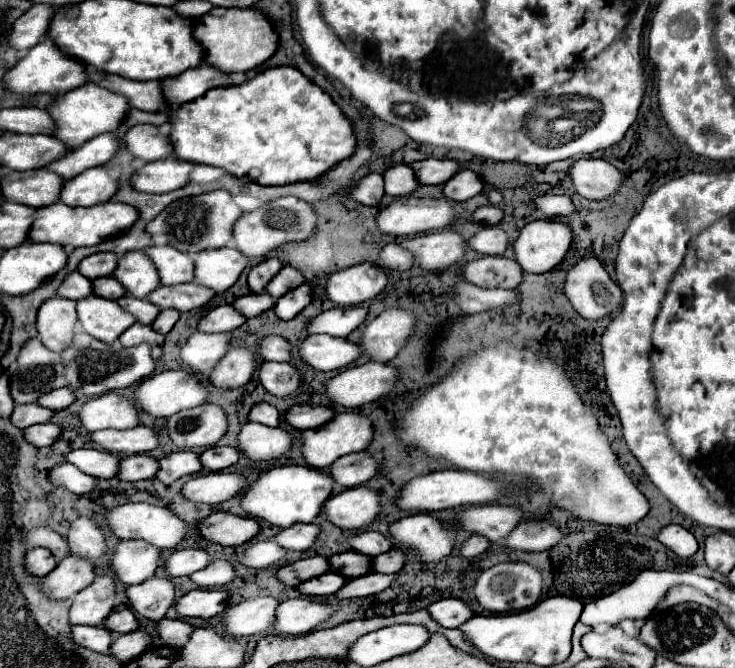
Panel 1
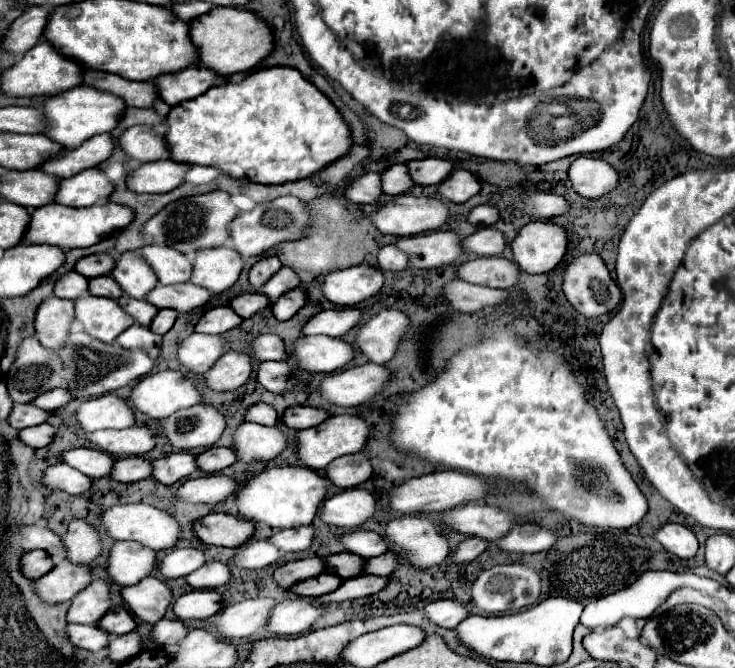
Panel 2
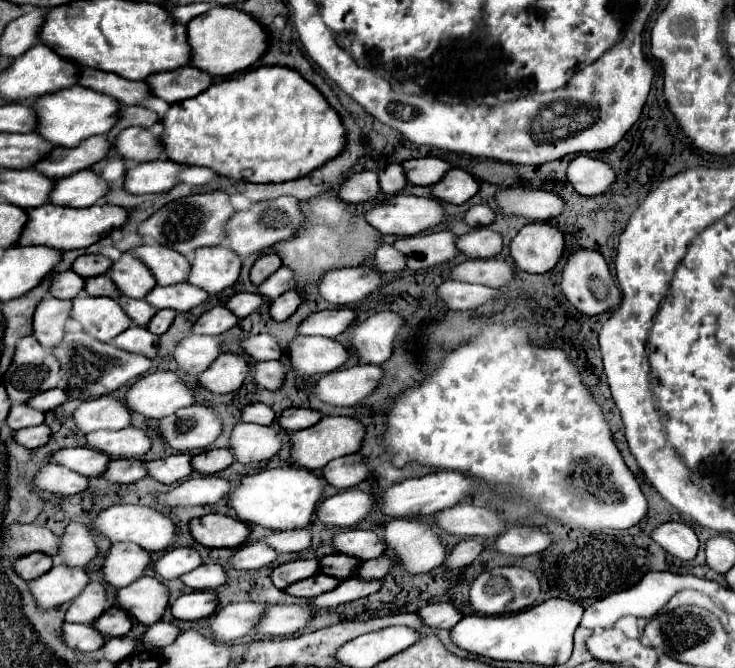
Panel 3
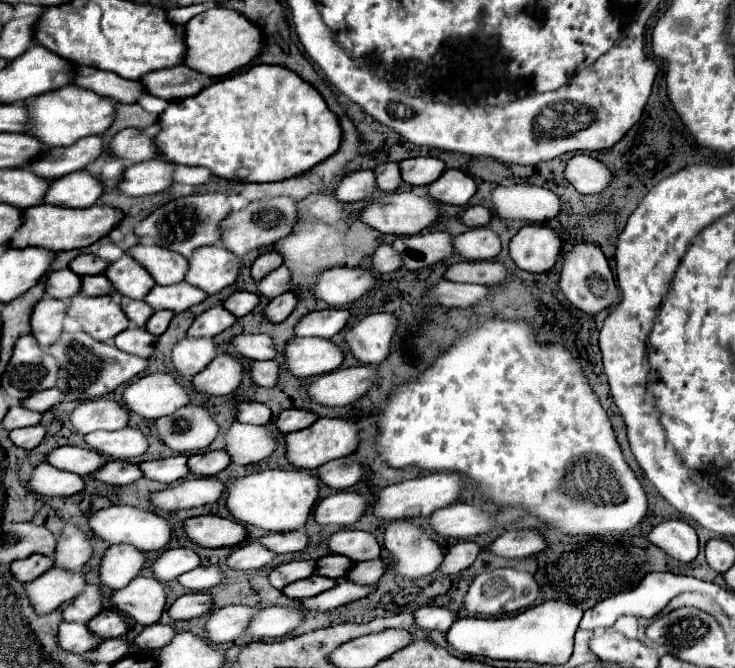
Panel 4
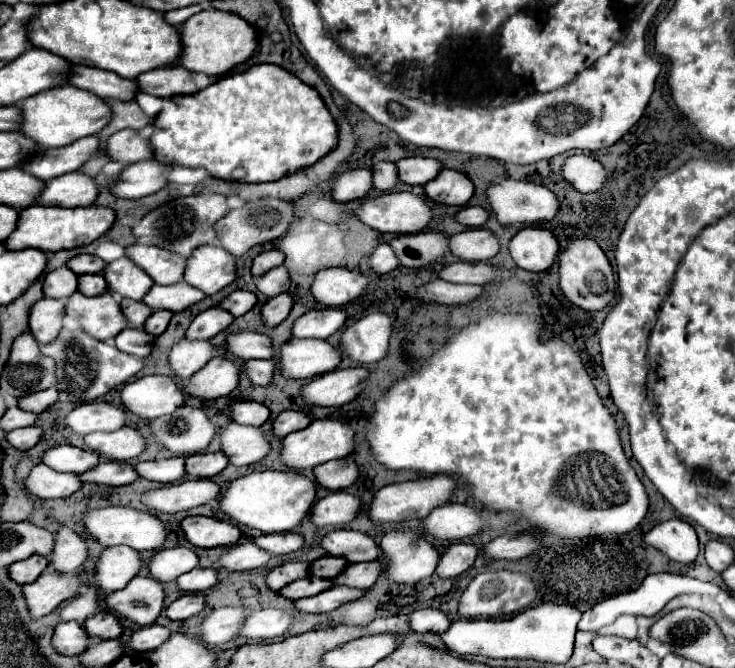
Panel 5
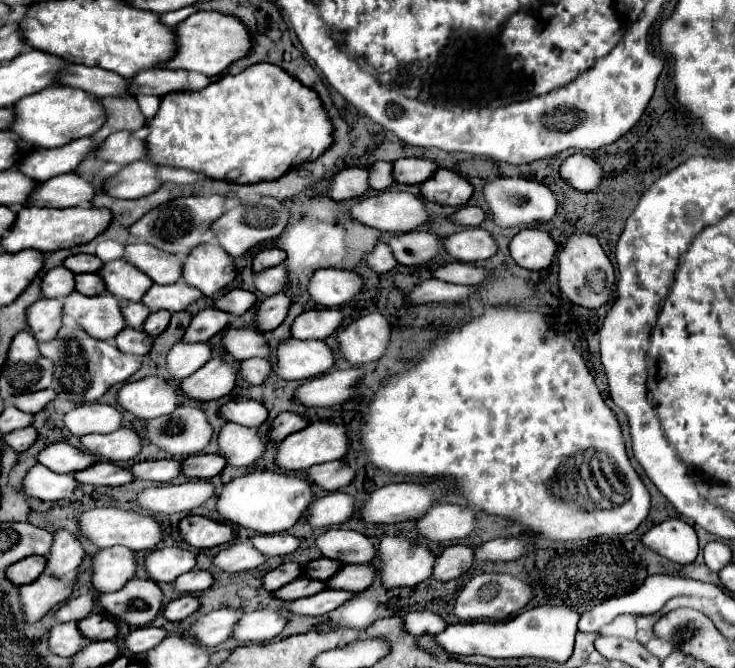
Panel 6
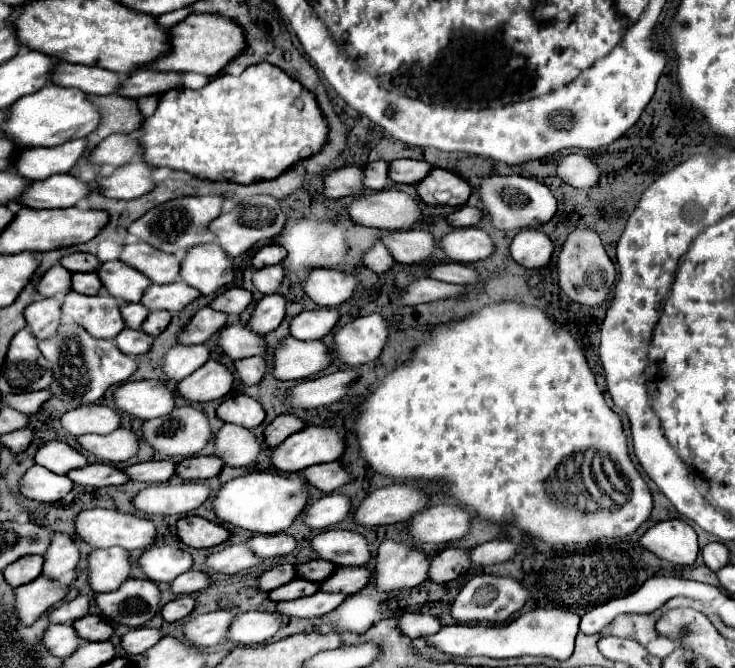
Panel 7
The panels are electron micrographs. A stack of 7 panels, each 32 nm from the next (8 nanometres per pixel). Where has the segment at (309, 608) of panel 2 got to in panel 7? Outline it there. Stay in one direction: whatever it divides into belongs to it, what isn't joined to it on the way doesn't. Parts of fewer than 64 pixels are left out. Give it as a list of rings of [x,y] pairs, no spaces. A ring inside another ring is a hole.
[[[272,612],[238,614],[228,628],[226,640],[240,644],[240,646],[262,644],[268,638],[272,638],[280,626],[282,626],[282,620]]]

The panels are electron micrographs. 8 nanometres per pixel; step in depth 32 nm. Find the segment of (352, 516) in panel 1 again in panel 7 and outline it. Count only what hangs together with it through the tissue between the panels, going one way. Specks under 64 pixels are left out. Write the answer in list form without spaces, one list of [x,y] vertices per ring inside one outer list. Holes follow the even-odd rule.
[[[326,494],[302,512],[304,524],[312,530],[324,530],[350,514],[350,498],[342,494]]]

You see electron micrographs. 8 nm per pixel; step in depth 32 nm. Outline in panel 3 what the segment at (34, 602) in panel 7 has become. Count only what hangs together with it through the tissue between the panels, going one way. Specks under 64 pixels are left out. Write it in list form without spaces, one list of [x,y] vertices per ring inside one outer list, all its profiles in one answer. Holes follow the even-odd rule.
[[[58,564],[44,576],[30,580],[28,588],[38,608],[48,610],[74,600],[88,582],[88,574],[82,568],[66,568],[64,564]]]

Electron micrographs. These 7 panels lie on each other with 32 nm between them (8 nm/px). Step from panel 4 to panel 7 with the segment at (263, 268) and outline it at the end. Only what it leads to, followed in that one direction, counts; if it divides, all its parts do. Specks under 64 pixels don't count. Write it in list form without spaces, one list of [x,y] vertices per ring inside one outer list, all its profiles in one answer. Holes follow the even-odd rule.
[[[268,244],[268,246],[262,246],[254,258],[252,258],[252,264],[254,268],[264,268],[264,266],[270,266],[270,264],[280,264],[284,260],[286,252],[284,248],[280,248],[278,244]]]

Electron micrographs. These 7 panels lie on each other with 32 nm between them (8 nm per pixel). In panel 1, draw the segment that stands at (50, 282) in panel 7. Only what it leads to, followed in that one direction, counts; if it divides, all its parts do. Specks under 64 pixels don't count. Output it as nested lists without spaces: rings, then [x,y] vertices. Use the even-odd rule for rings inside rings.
[[[72,272],[68,274],[58,292],[56,292],[60,298],[68,298],[68,300],[80,300],[80,298],[86,298],[92,294],[92,282],[88,278],[84,278],[80,272]]]

